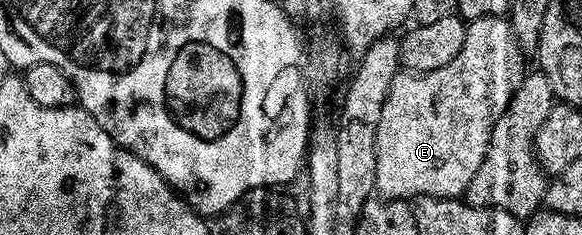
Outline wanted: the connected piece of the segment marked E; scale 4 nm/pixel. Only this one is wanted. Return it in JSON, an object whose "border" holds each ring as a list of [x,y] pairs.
{"border":[[[507,16],[479,17],[467,22],[467,26],[462,51],[458,51],[458,55],[454,55],[446,67],[425,73],[401,71],[394,75],[386,103],[382,103],[382,116],[378,119],[376,136],[376,193],[381,198],[390,201],[408,201],[421,197],[460,199],[467,194],[470,179],[478,175],[490,147],[494,123],[498,123],[514,91],[518,91],[526,66],[525,54],[520,42],[512,34],[512,22]]]}

